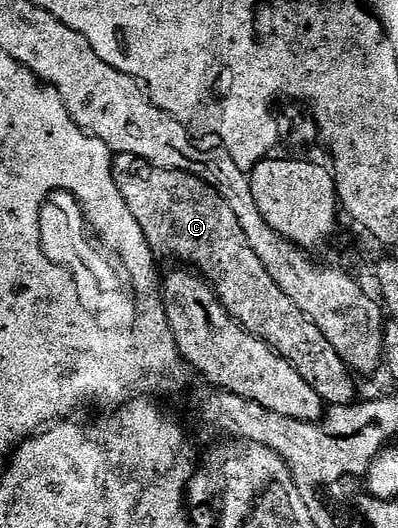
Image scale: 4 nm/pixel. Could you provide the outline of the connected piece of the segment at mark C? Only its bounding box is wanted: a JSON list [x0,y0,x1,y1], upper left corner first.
[111,154,356,407]

